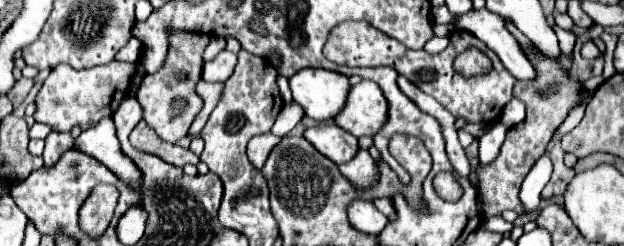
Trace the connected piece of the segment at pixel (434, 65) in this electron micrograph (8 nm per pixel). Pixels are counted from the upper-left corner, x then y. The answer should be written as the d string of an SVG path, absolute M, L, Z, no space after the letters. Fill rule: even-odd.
M347 20L347 22L337 24L331 30L331 34L323 46L323 54L331 62L345 64L345 66L393 66L401 76L411 80L425 94L433 96L455 118L467 118L469 122L481 122L487 126L499 120L503 106L513 98L511 90L513 90L513 84L517 82L511 76L511 72L501 64L499 56L491 48L487 48L481 40L477 40L473 34L469 34L465 30L455 30L451 36L451 44L441 54L427 54L425 50L405 48L401 42L389 38L381 30L373 28L369 22ZM471 46L479 46L491 58L493 72L489 72L481 78L467 78L465 80L465 78L459 78L457 74L453 74L453 60L459 52L463 52Z

